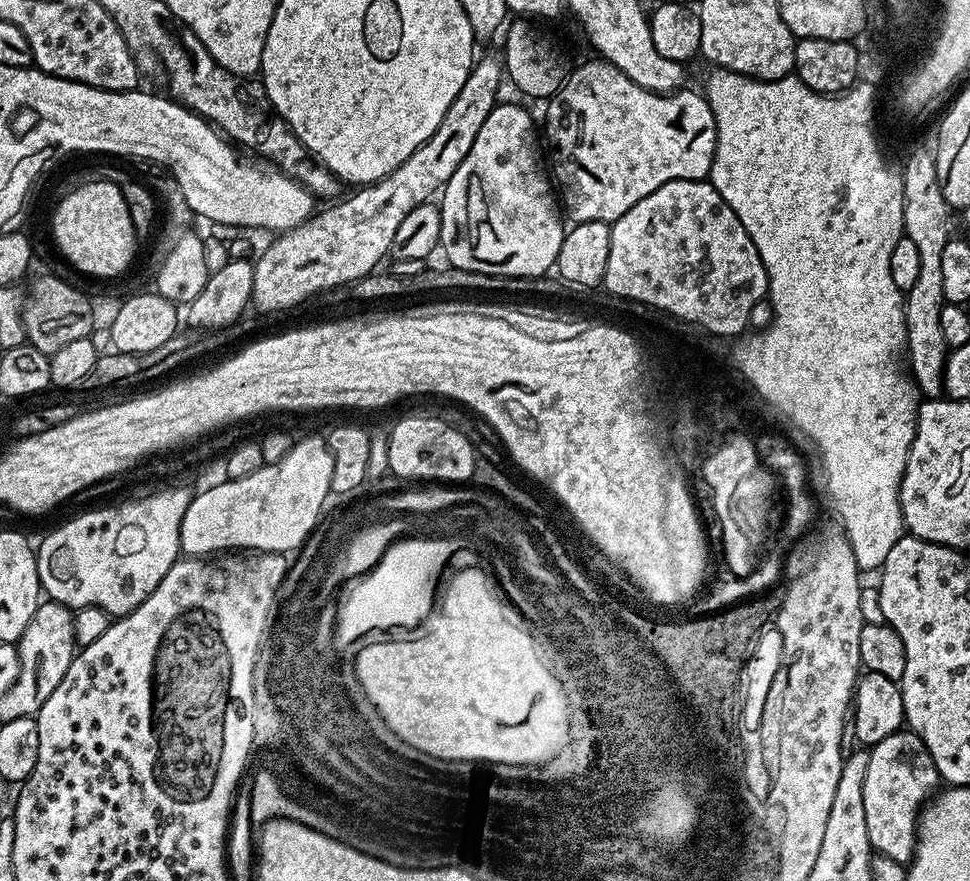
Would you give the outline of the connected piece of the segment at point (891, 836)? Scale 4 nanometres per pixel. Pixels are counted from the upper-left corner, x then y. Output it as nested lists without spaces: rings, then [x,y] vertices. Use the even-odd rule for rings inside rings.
[[[901,730],[871,745],[866,762],[866,783],[862,786],[862,802],[866,813],[866,834],[873,853],[894,858],[907,865],[916,854],[916,825],[920,809],[933,799],[942,781],[930,758],[930,750],[911,730]]]

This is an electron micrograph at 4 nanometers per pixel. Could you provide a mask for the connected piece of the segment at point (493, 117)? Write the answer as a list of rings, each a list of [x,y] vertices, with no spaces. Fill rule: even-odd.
[[[504,102],[497,103],[497,105],[488,114],[488,118],[484,121],[484,125],[480,128],[476,135],[476,140],[472,144],[470,151],[466,158],[460,162],[456,172],[452,174],[442,189],[439,210],[442,218],[442,230],[440,231],[440,248],[447,258],[446,261],[451,267],[464,269],[466,271],[475,271],[477,273],[486,273],[496,276],[510,276],[510,277],[538,277],[547,275],[552,269],[555,269],[556,259],[558,258],[558,247],[552,244],[552,232],[557,234],[563,233],[566,228],[565,221],[562,219],[561,209],[558,207],[558,196],[554,191],[553,183],[551,182],[549,173],[547,172],[545,163],[544,166],[540,160],[540,148],[538,146],[540,138],[538,130],[534,128],[534,122],[529,112],[516,105],[504,104]]]

